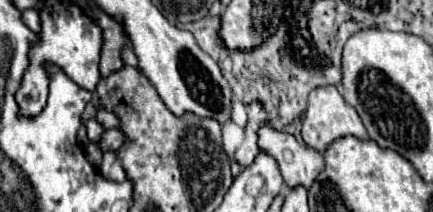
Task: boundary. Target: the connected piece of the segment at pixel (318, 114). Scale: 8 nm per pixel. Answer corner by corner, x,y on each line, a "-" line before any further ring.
319,87
315,91
311,91
309,95
309,107
307,107
307,115
303,119
303,129
301,129
301,135
303,135
303,141
319,151
319,153
325,153
327,151
327,145
331,145
331,141
337,141
339,137
347,137
347,135
353,135
353,137
359,137
361,141
367,141
369,135
361,123
361,117
357,115
357,111
347,105
347,101
341,97
341,93
335,89
335,87

